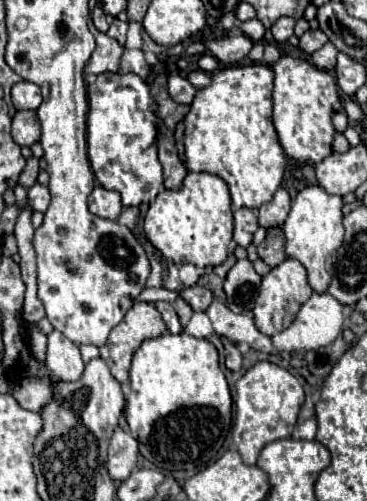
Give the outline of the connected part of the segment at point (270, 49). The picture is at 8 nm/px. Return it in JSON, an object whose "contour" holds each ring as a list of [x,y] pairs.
{"contour":[[[266,44],[262,63],[268,64],[268,66],[272,66],[272,64],[274,64],[274,62],[277,62],[278,58],[281,56],[282,54],[276,44]]]}

